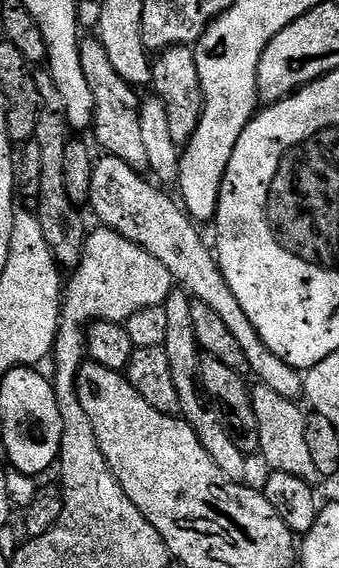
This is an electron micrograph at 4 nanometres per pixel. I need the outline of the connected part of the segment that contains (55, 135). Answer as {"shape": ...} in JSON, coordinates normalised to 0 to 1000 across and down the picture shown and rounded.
{"shape":[[[118,120],[103,125],[112,162],[133,188],[156,187],[156,194],[133,192],[118,204],[118,217],[106,227],[103,250],[124,261],[124,338],[112,350],[112,382],[124,394],[124,415],[136,415],[136,430],[147,430],[153,449],[165,454],[168,468],[180,472],[221,472],[236,467],[248,442],[254,403],[236,393],[239,371],[206,356],[195,345],[192,269],[206,248],[206,224],[189,210],[186,199],[165,188],[177,185],[177,173],[153,146],[139,121]]]}

